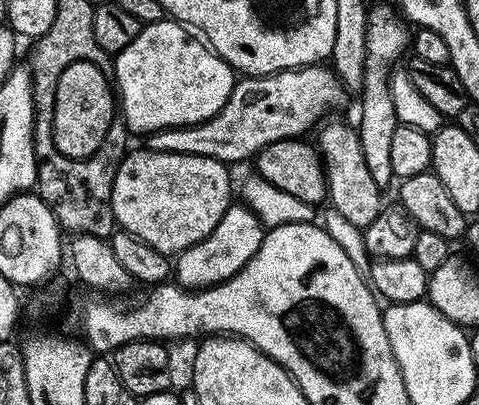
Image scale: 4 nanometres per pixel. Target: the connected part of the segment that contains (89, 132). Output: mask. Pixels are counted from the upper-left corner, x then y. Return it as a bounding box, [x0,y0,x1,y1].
[52,60,117,160]

